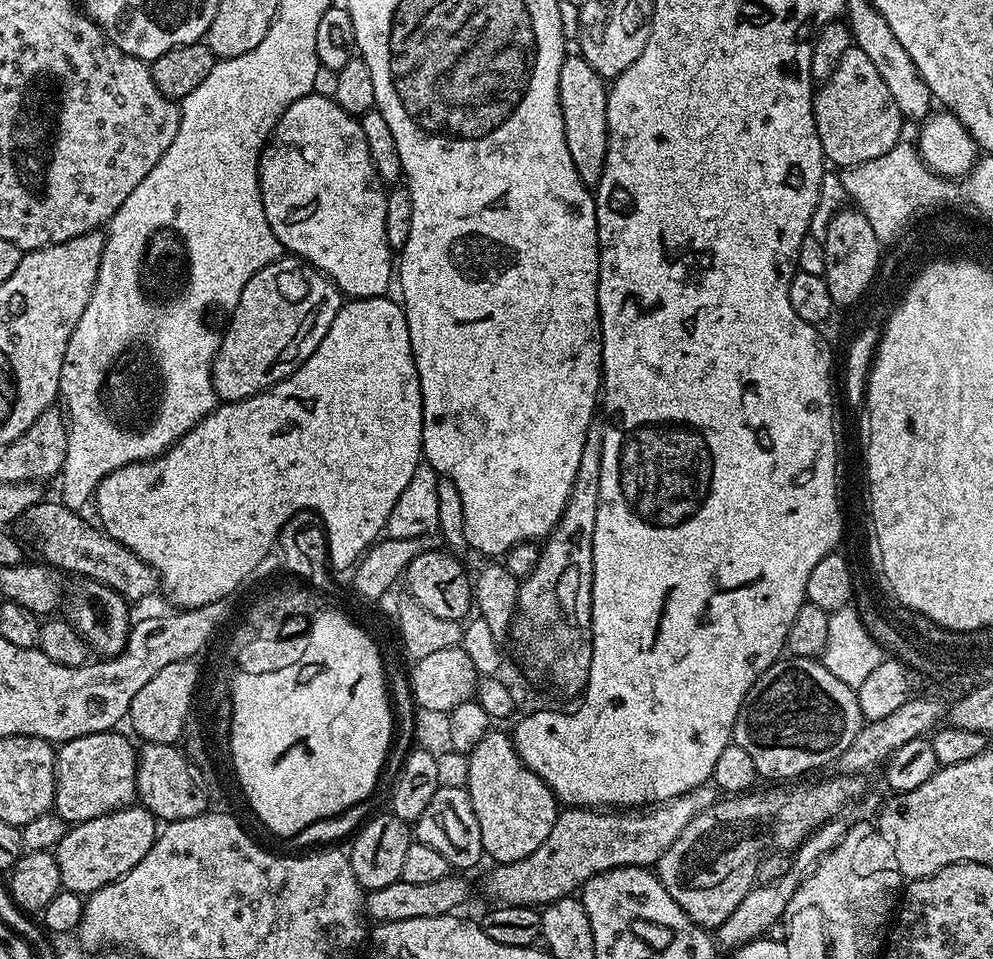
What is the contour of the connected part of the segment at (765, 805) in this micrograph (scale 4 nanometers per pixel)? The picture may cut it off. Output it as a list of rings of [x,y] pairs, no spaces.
[[[835,775],[829,780],[816,780],[813,784],[796,782],[788,787],[773,787],[776,788],[773,792],[753,790],[731,798],[720,798],[705,812],[699,812],[690,822],[690,826],[682,830],[674,846],[670,846],[670,850],[666,850],[666,854],[662,854],[660,859],[658,875],[670,898],[674,898],[674,902],[678,902],[682,910],[686,910],[686,914],[695,924],[709,930],[719,928],[722,922],[726,922],[726,918],[730,918],[730,914],[734,914],[734,910],[738,910],[738,902],[742,902],[742,898],[746,898],[748,891],[756,884],[756,871],[765,854],[771,851],[795,853],[807,836],[811,836],[829,820],[837,819],[841,815],[840,811],[851,800],[856,800],[863,794],[863,775]]]

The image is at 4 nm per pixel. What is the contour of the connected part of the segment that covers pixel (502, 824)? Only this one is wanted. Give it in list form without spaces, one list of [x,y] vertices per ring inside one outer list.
[[[488,731],[467,753],[467,758],[466,787],[474,806],[474,818],[478,818],[478,830],[482,830],[485,857],[496,864],[509,864],[534,854],[556,825],[558,801],[550,786],[525,766],[507,731]]]

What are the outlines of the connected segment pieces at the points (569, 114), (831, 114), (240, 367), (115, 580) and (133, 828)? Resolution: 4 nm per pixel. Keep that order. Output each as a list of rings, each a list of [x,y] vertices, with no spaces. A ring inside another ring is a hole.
[[[565,55],[562,70],[558,74],[558,98],[562,106],[562,122],[566,130],[566,150],[570,150],[574,170],[578,170],[582,182],[589,186],[595,186],[600,181],[606,162],[608,89],[609,85],[605,77],[599,76],[594,66],[590,66],[590,62],[586,62],[584,56]]]
[[[855,46],[848,48],[846,54],[842,54],[842,62],[838,62],[834,74],[830,74],[830,78],[815,89],[812,97],[812,113],[818,138],[822,142],[824,159],[829,165],[837,164],[832,166],[840,170],[869,162],[870,159],[879,158],[887,151],[893,150],[902,140],[900,131],[906,127],[905,118],[898,110],[898,102],[894,102],[890,89],[887,88],[886,82],[882,82],[874,62],[870,62],[870,58],[866,58],[866,54],[862,54],[862,50]]]
[[[291,254],[262,266],[262,270],[246,282],[242,298],[231,309],[228,329],[223,329],[216,357],[212,359],[212,385],[217,401],[245,400],[294,374],[294,370],[298,370],[298,366],[318,350],[318,342],[326,338],[330,322],[334,322],[341,303],[342,293],[333,280]]]
[[[55,499],[47,500],[30,506],[30,510],[26,510],[22,517],[24,532],[36,543],[40,551],[39,559],[43,563],[52,565],[61,573],[73,572],[76,578],[98,582],[129,602],[144,600],[152,591],[157,591],[156,571],[142,562],[138,554],[107,536],[91,519],[83,520],[77,509],[67,508]]]
[[[143,806],[119,808],[102,818],[90,818],[81,824],[71,825],[60,845],[54,849],[63,891],[77,892],[87,898],[102,890],[102,886],[134,870],[134,866],[146,858],[146,850],[150,850],[157,835],[158,821]]]

